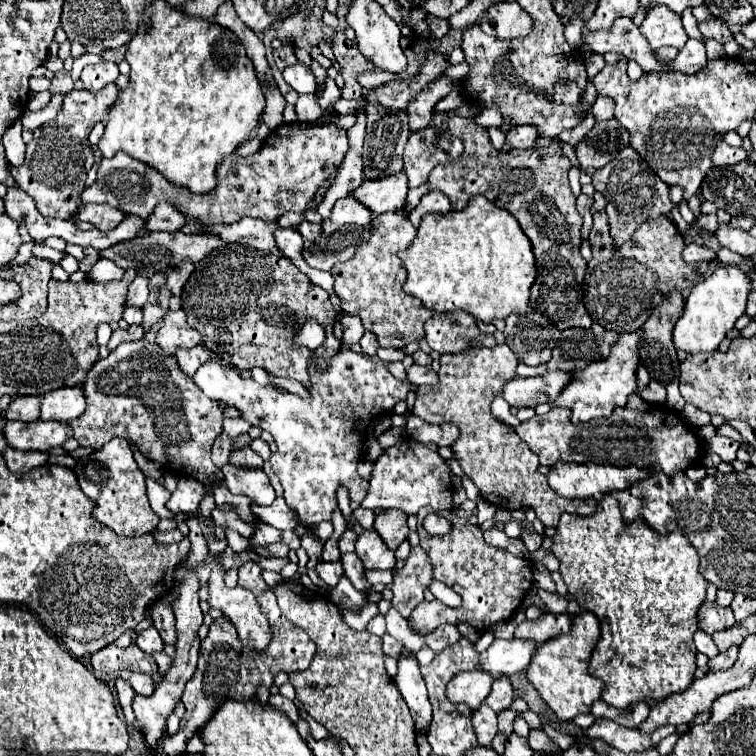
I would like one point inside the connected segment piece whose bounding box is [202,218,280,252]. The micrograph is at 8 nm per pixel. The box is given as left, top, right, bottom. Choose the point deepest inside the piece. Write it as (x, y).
(259, 234)

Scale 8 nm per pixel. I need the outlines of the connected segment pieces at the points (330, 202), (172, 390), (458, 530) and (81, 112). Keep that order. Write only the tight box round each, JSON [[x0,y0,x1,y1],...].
[[318,94,366,218],[70,338,224,528],[410,508,532,632],[12,84,120,220]]

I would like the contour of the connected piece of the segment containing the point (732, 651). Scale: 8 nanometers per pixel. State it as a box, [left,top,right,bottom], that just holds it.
[710,646,738,670]

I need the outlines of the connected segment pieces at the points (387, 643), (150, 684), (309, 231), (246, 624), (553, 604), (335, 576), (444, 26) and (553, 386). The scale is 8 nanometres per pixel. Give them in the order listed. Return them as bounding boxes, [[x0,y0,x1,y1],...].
[[382,634,410,658],[120,670,154,696],[296,222,322,242],[208,566,270,650],[538,590,568,612],[316,560,344,588],[428,16,448,38],[502,370,570,408]]

